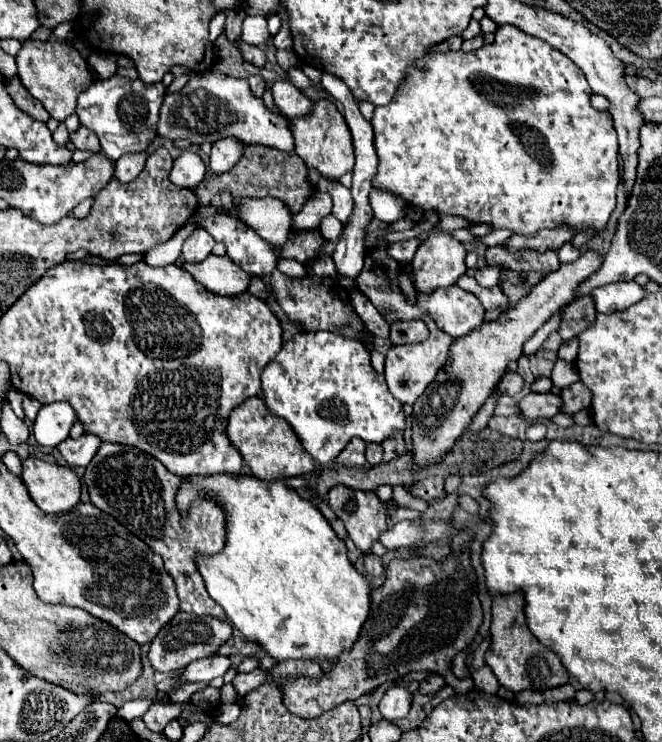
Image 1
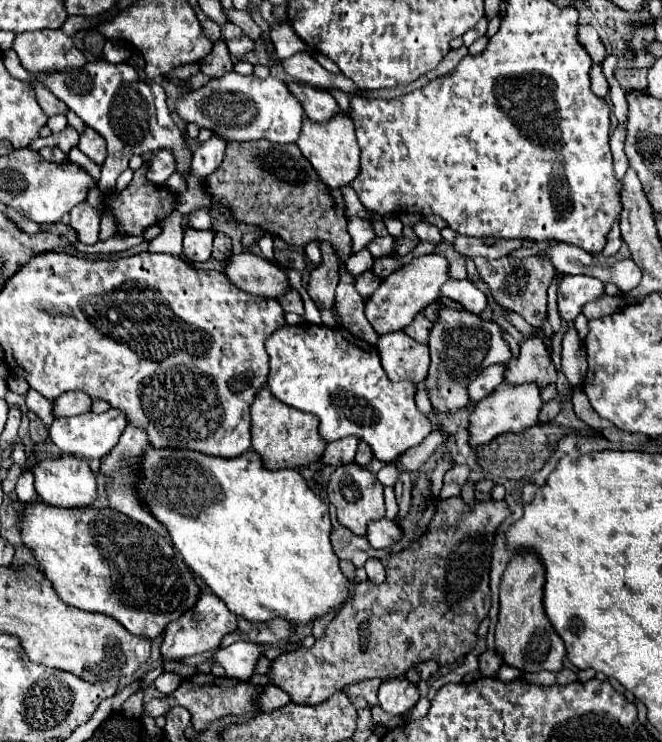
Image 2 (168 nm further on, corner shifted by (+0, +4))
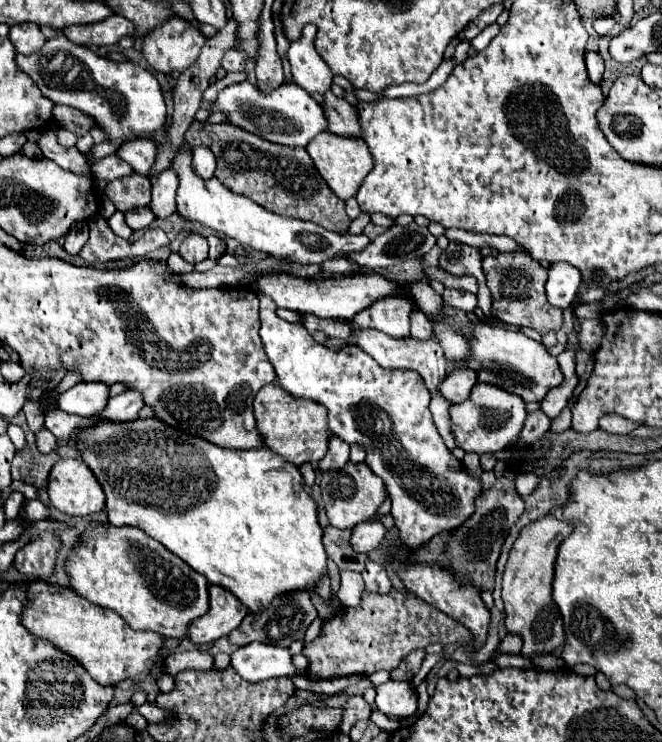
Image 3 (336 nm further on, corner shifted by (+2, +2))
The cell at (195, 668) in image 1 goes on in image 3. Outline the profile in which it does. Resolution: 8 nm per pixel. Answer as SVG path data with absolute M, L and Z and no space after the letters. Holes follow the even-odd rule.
M250 643L240 647L238 651L232 653L230 665L250 683L282 675L308 677L306 669L298 673L298 669L292 663L288 647L274 647L268 643Z

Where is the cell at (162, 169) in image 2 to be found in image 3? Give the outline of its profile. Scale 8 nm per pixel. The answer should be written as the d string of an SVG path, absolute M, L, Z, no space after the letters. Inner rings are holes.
M134 139L130 143L124 143L122 147L118 147L116 155L130 163L136 173L148 175L154 159L156 159L156 143L150 143L148 139Z

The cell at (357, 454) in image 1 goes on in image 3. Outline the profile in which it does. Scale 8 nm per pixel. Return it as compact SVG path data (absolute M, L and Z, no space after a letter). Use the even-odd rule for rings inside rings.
M332 435L330 445L328 445L328 453L318 461L318 469L320 471L338 469L348 463L348 455L350 455L350 445L344 443L342 439L338 439L336 435Z

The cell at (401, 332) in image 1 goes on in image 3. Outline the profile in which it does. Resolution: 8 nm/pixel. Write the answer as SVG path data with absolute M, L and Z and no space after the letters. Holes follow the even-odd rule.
M422 311L410 313L410 337L412 339L430 339L432 337L432 323L426 319Z

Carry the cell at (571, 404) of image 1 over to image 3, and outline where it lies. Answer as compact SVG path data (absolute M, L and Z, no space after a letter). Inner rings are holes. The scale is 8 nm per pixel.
M538 409L538 411L534 411L534 413L530 413L530 415L526 417L524 427L522 427L522 431L520 431L520 439L522 439L524 443L534 443L534 441L538 441L548 429L550 429L550 419Z

